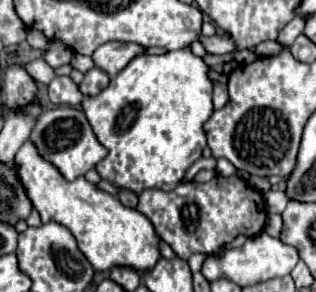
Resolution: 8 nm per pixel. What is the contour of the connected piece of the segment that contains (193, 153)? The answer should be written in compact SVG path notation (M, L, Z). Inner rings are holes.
M189 46L171 50L165 54L139 54L97 96L85 96L81 108L97 136L97 140L109 150L107 158L95 168L101 178L113 182L119 188L131 188L139 194L145 188L173 190L187 168L201 158L201 150L207 146L207 134L203 124L213 114L213 82L209 78L209 66L203 58L195 56Z

